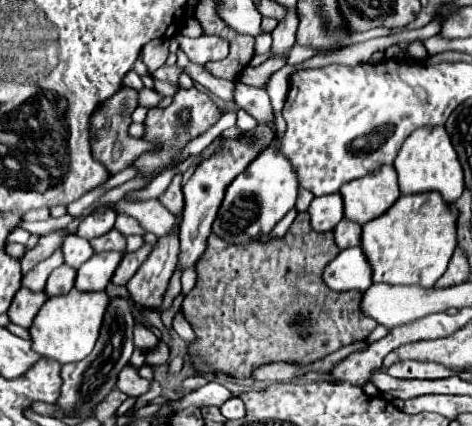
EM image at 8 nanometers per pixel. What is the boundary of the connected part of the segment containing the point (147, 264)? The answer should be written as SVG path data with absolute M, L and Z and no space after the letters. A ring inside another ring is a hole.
M175 234L159 238L151 256L141 264L139 272L127 282L129 298L143 310L161 310L165 290L175 272L179 258L179 240Z

